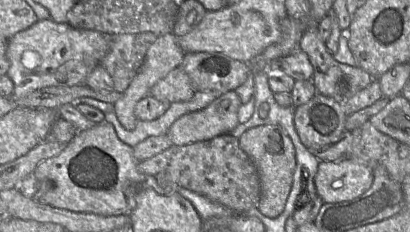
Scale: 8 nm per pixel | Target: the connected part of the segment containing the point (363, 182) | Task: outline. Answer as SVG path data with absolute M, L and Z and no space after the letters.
M343 158L320 161L314 184L316 194L324 203L340 203L361 196L370 188L373 179L373 167Z

